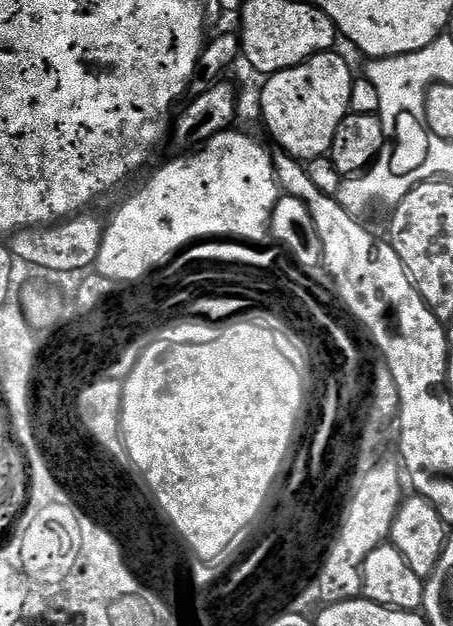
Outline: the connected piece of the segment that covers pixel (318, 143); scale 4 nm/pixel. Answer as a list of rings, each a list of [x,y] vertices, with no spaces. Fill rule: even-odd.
[[[335,50],[319,52],[303,64],[274,72],[262,81],[264,84],[263,93],[259,96],[259,108],[263,111],[263,120],[272,138],[279,143],[278,147],[300,162],[310,162],[328,155],[333,146],[333,134],[337,134],[337,126],[341,126],[343,119],[351,112],[350,96],[356,77],[351,74],[346,58],[337,53]]]

